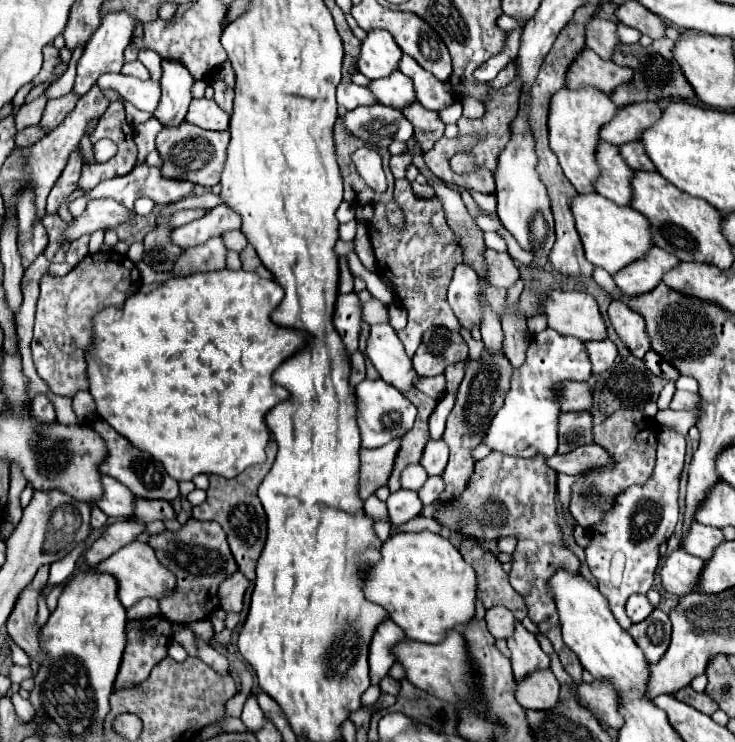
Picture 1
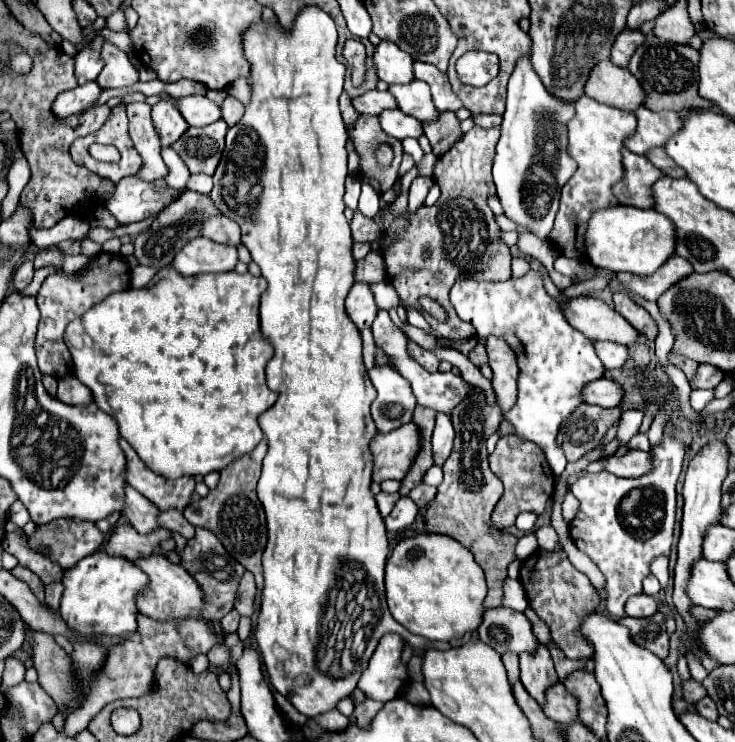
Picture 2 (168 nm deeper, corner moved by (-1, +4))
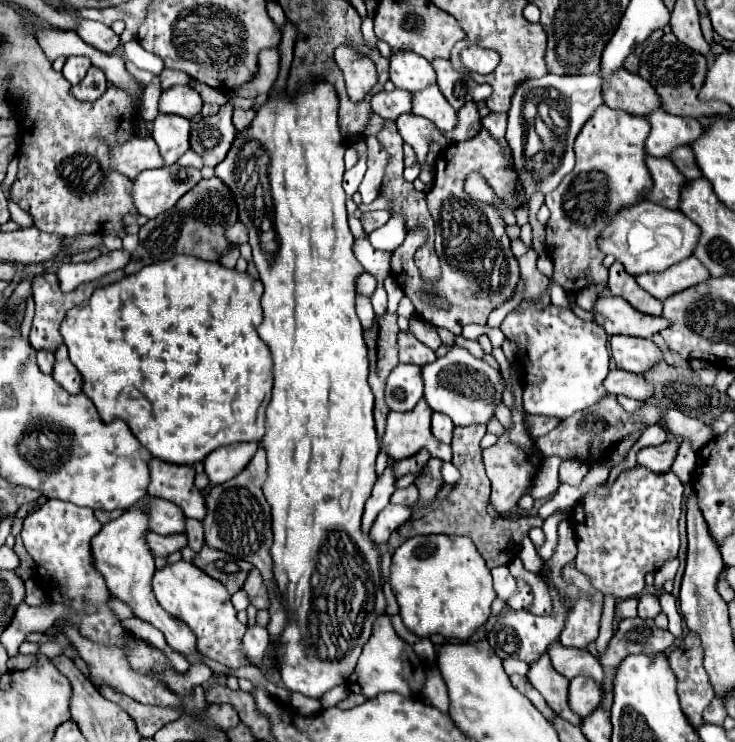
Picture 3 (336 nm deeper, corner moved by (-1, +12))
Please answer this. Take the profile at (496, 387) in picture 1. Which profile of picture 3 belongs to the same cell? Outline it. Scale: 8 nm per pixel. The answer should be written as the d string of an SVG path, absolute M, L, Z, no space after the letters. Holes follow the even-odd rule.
M456 426L454 438L452 438L452 464L460 470L460 482L450 486L450 492L446 498L438 500L432 510L424 514L420 520L410 520L408 524L402 524L398 532L406 538L418 536L418 534L462 534L472 538L478 552L484 556L488 568L496 566L508 566L520 552L524 536L528 536L530 528L542 526L542 518L538 516L524 516L520 520L508 520L508 518L494 518L488 514L488 500L490 500L490 480L484 470L482 460L482 448L480 440L486 434L486 426Z

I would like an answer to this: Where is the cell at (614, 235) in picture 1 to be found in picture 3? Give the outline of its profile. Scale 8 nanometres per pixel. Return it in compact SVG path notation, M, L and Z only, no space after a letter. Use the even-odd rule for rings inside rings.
M642 200L638 204L622 208L610 218L606 228L598 236L598 248L622 262L626 272L632 276L644 272L662 272L692 254L698 232L700 228L680 210L670 210Z

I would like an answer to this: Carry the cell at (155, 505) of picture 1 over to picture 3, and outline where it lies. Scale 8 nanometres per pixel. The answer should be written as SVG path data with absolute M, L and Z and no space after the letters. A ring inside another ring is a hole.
M186 518L186 538L188 538L188 546L198 552L204 544L204 530L202 530L202 524L200 520L194 520L194 518Z

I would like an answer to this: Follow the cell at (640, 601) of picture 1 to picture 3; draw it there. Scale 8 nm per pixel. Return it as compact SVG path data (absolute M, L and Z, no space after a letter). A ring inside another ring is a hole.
M648 592L638 596L638 616L640 616L640 618L656 618L658 612L660 612L658 596L648 594Z

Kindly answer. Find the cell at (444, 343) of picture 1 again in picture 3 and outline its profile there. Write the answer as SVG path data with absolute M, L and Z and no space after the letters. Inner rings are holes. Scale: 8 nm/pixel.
M402 330L398 334L398 346L400 346L400 362L424 366L424 364L436 360L434 350L430 350L426 344L422 344L410 330Z

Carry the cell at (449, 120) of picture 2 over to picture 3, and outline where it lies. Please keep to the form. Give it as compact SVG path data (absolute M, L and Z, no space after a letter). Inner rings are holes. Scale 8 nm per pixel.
M474 102L464 104L458 110L458 122L454 126L454 130L444 132L444 138L448 142L462 142L462 140L470 140L478 134L478 130L482 128L480 124L480 116L478 116L478 108Z

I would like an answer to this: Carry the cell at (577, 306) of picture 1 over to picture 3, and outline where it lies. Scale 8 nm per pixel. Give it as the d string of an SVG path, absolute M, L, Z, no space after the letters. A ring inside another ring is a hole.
M600 296L592 308L594 320L606 330L608 336L624 334L636 338L652 338L668 326L662 316L644 316L636 312L628 302L614 296Z

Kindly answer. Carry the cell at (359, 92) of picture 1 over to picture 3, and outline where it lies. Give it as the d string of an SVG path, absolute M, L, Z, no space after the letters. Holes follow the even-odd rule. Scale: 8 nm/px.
M392 90L392 92L378 92L372 96L370 100L372 110L382 116L382 118L392 118L396 120L400 114L410 112L412 104L410 104L410 94L404 90Z

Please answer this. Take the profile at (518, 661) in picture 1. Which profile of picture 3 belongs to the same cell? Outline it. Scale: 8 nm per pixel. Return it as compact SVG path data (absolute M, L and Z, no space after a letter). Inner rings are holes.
M544 652L540 656L540 660L530 664L528 670L528 680L530 684L544 696L544 700L548 702L548 706L562 716L564 720L580 726L580 716L576 716L570 708L568 708L568 678L560 676L552 664L550 664L550 656L548 652Z

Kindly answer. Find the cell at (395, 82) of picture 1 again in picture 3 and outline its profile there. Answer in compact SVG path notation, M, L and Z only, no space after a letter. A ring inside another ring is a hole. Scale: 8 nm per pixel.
M436 84L420 92L412 92L412 112L434 122L442 132L448 132L456 124L456 110L444 100Z

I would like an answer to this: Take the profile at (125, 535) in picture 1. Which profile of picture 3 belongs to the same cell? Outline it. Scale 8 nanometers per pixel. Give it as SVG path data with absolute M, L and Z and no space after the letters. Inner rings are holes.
M154 532L146 534L146 544L152 550L154 556L168 556L176 550L180 550L182 546L186 546L186 536L184 534L170 534L170 536L160 536Z

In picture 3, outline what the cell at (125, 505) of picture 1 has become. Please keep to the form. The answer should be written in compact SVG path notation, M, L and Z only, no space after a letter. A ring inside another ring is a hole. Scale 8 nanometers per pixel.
M146 498L146 514L148 514L148 526L156 534L172 534L172 532L184 532L184 514L176 504L164 500L164 498Z

